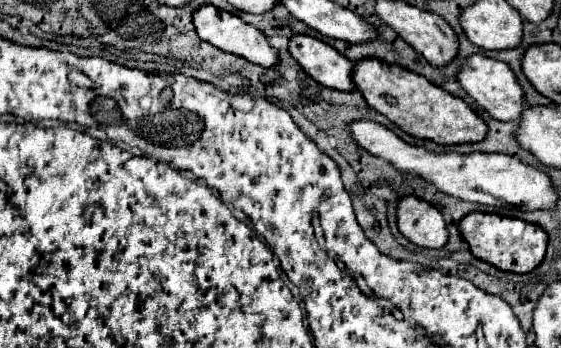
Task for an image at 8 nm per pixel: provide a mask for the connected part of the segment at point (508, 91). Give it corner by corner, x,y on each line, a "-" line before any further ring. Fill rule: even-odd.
472,54
472,56
464,58
462,66
456,72
456,80
468,92
468,96
474,98
474,102
480,108
484,108
492,118
504,120
504,122
520,118
520,112
524,108
524,92
518,86
508,64
494,60
494,58
488,58
484,54

